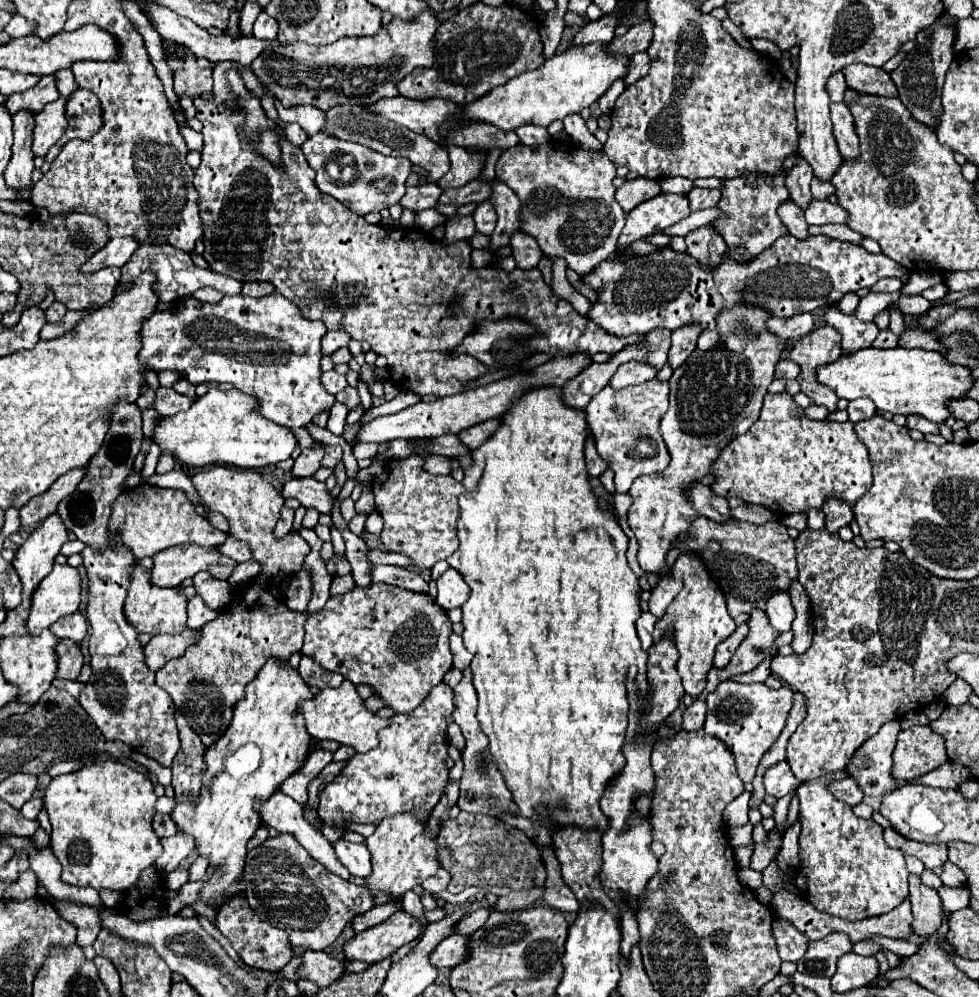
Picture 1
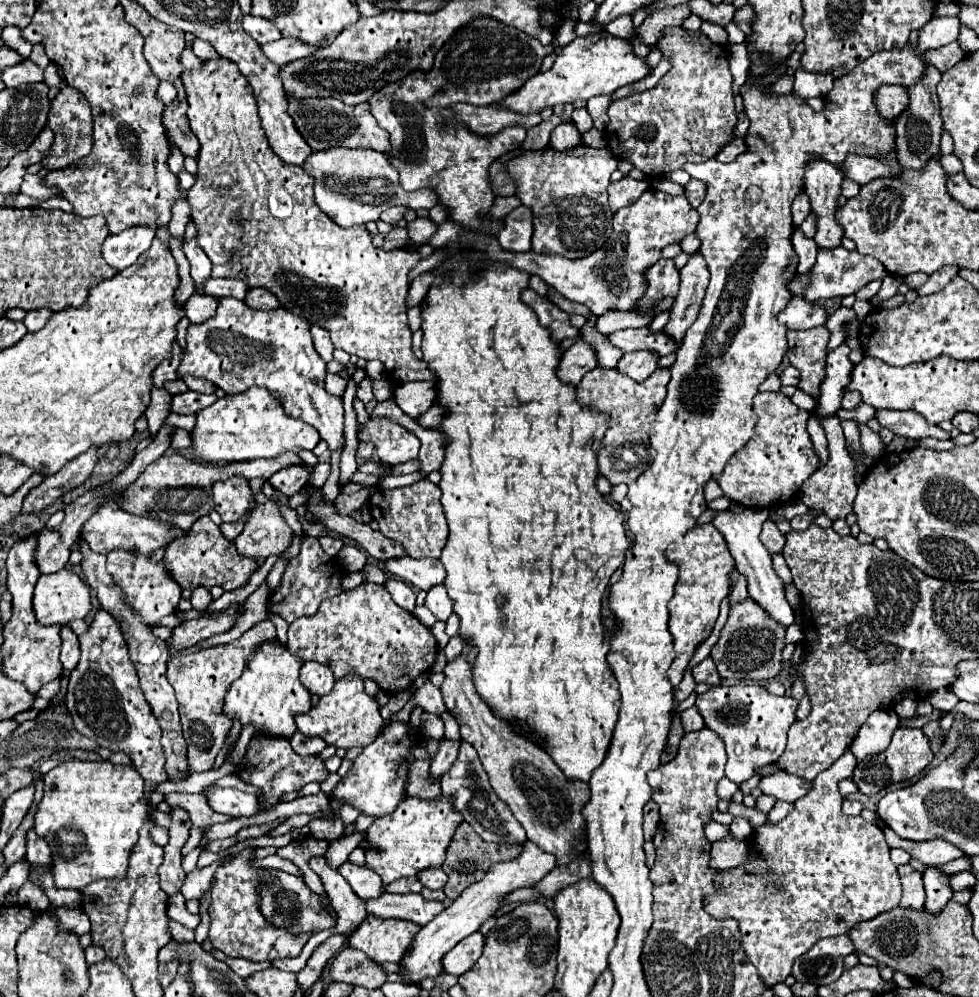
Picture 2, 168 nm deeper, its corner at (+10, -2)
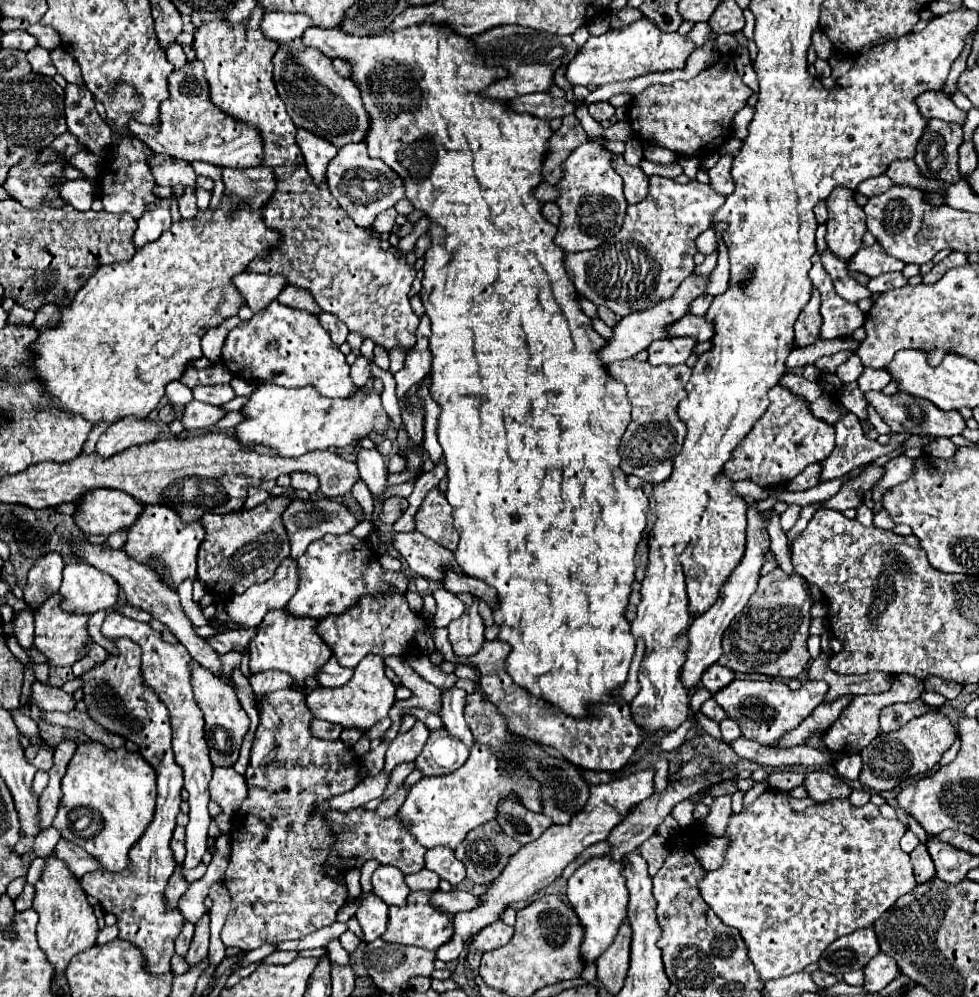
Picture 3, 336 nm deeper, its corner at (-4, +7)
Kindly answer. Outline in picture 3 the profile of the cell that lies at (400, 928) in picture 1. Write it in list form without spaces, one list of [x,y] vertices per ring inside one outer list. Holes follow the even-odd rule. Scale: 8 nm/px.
[[[424,890],[412,892],[408,896],[406,906],[390,906],[388,926],[386,926],[386,932],[382,934],[382,940],[392,944],[402,944],[402,946],[418,946],[424,950],[438,950],[444,942],[448,942],[452,936],[452,916],[434,910],[428,898],[430,898],[430,892],[424,892]]]

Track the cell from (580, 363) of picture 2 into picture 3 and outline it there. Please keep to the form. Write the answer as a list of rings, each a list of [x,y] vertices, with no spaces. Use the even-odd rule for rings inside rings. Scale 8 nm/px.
[[[694,276],[692,278],[686,278],[686,282],[682,282],[682,286],[678,288],[678,294],[674,294],[674,298],[668,298],[666,302],[660,302],[658,306],[652,306],[650,310],[640,310],[640,312],[634,312],[626,318],[622,318],[616,326],[612,326],[612,338],[606,340],[606,346],[598,350],[598,356],[604,364],[610,364],[610,362],[616,362],[616,360],[626,360],[626,358],[632,358],[636,352],[640,350],[646,350],[654,340],[660,340],[660,338],[668,338],[666,334],[666,326],[670,322],[676,322],[678,318],[682,318],[686,312],[688,312],[688,306],[690,302],[704,294],[704,288],[706,288],[706,282],[708,282],[708,276]]]

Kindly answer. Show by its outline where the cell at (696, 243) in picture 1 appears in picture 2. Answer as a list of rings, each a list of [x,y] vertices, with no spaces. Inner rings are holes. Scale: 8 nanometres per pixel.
[[[694,253],[688,261],[686,267],[682,267],[680,271],[680,291],[676,295],[674,307],[670,311],[670,321],[664,327],[664,331],[674,339],[674,341],[682,341],[686,329],[696,321],[704,293],[706,293],[706,285],[708,285],[708,267],[704,263],[704,257],[700,253]]]

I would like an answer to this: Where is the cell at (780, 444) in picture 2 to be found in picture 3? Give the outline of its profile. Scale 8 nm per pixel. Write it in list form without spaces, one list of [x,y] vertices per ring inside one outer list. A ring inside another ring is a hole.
[[[772,386],[770,406],[766,414],[754,424],[750,434],[736,446],[730,462],[724,466],[724,474],[730,480],[750,480],[762,488],[786,486],[808,464],[826,460],[834,450],[834,426],[816,418],[806,398],[796,396],[786,386]]]

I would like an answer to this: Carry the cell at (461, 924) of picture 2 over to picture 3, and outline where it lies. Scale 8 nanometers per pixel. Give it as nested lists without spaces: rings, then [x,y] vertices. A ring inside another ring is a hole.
[[[640,770],[632,776],[626,776],[626,778],[608,782],[608,784],[590,786],[590,802],[586,804],[586,810],[582,810],[582,814],[578,814],[578,818],[574,818],[574,822],[568,822],[564,826],[550,826],[538,840],[522,846],[514,856],[510,856],[506,868],[490,884],[490,888],[482,896],[478,896],[480,904],[468,912],[454,914],[454,920],[452,920],[454,934],[452,934],[450,942],[446,942],[444,946],[440,946],[436,950],[436,958],[442,962],[456,960],[460,956],[460,952],[464,950],[466,940],[470,936],[474,936],[478,930],[482,930],[484,926],[494,924],[500,918],[500,914],[506,910],[506,906],[532,898],[536,892],[540,892],[548,884],[552,884],[560,876],[560,872],[578,854],[582,854],[588,846],[606,840],[610,830],[626,818],[626,814],[630,812],[630,806],[640,804],[642,800],[652,796],[652,790],[654,790],[652,776],[654,776],[654,770]]]

